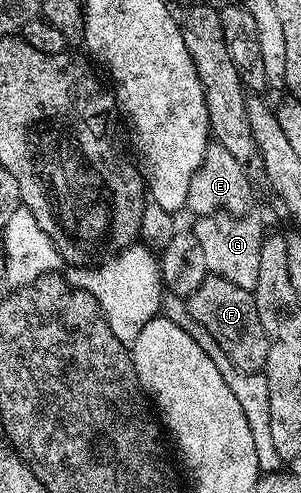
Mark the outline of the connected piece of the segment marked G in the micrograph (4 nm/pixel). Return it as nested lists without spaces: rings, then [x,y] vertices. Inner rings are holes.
[[[253,213],[229,215],[201,215],[190,229],[198,237],[198,245],[206,256],[209,272],[217,279],[225,279],[242,289],[255,292],[258,285],[258,265],[262,258],[262,241],[266,234],[264,223]]]

